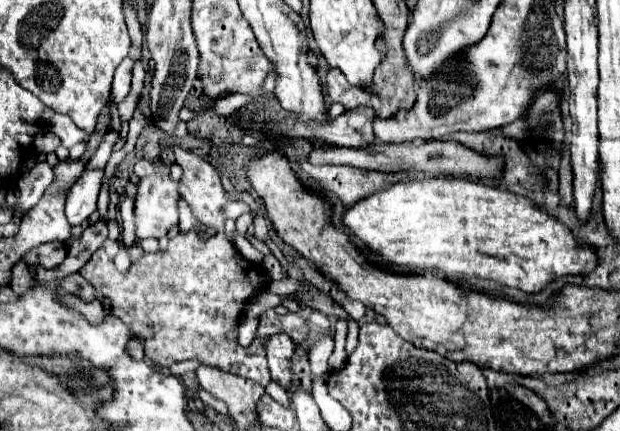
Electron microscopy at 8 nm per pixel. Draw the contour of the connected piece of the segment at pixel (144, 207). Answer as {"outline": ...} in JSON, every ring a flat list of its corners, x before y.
{"outline":[[150,175,138,183,136,197,136,243,146,237,162,237,178,223,178,183,168,175]]}

